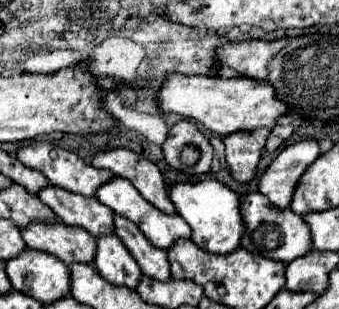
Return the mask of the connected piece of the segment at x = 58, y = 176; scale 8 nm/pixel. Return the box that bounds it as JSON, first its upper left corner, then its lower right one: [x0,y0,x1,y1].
[17,143,113,197]

